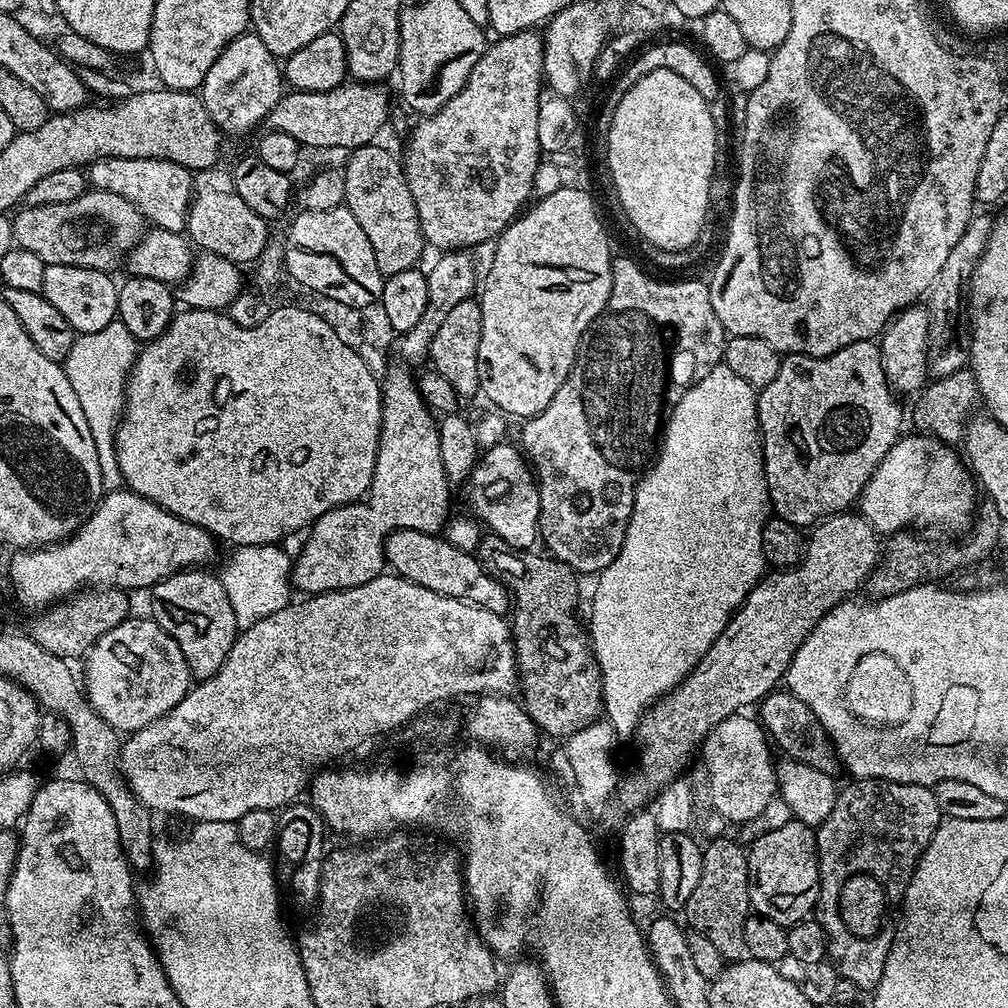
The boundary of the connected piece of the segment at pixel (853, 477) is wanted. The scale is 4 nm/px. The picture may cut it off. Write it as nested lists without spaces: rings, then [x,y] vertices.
[[[859,340],[829,356],[785,355],[781,359],[778,374],[774,374],[774,378],[766,387],[759,389],[756,398],[756,413],[760,423],[760,439],[764,446],[764,473],[766,474],[768,502],[771,511],[777,517],[785,519],[786,522],[796,525],[801,530],[811,529],[821,520],[827,520],[830,516],[849,511],[859,501],[860,491],[866,486],[866,482],[870,482],[870,474],[874,474],[878,462],[882,462],[882,458],[886,458],[890,446],[894,446],[902,435],[900,427],[903,426],[904,420],[906,424],[906,416],[905,413],[904,416],[900,413],[900,404],[896,399],[898,399],[897,393],[889,384],[884,373],[879,343],[871,340]]]

